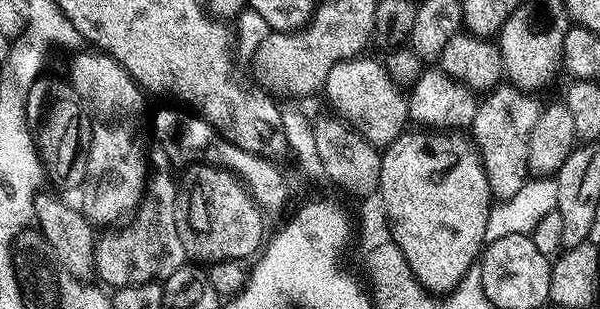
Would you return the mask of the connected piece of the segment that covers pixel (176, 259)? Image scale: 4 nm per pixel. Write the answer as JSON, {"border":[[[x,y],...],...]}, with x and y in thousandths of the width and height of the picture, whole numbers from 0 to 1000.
{"border":[[[278,560],[250,563],[243,589],[230,673],[217,693],[213,728],[200,741],[180,738],[180,754],[167,751],[158,783],[158,883],[173,926],[203,929],[233,922],[262,909],[270,916],[277,896],[288,890],[315,835],[295,761],[295,644],[298,618],[293,576]]]}

